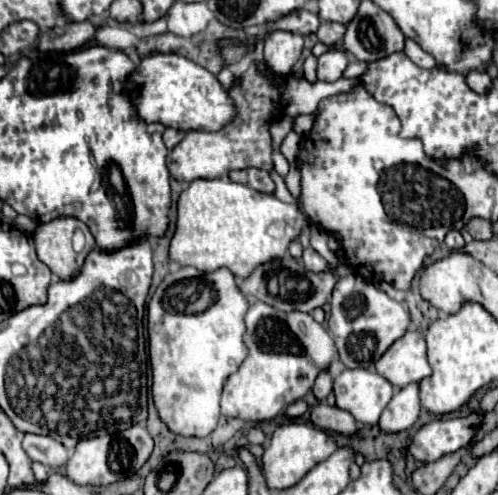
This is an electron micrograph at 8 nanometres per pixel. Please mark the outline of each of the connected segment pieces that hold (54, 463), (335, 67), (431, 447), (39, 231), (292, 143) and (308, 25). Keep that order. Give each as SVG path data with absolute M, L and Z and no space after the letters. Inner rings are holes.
M26 434L22 448L30 456L30 460L40 462L48 468L60 468L68 462L68 450L52 440L50 436L38 436L38 434Z
M330 50L318 58L318 80L334 82L342 78L342 72L348 64L344 50Z
M470 412L464 418L432 420L412 438L408 452L420 462L436 462L446 454L458 452L472 442L482 422L482 412Z
M60 216L40 224L34 230L34 242L38 258L62 280L76 276L84 264L86 254L94 248L94 236L90 234L88 226L72 216ZM74 228L82 228L86 234L86 248L80 254L72 250Z
M288 132L288 136L282 142L282 154L290 160L290 164L296 162L298 150L300 150L300 136L296 132Z
M294 10L294 12L282 16L280 20L276 20L268 32L272 32L272 30L286 30L286 32L292 32L292 34L306 36L310 32L316 32L318 26L320 26L318 14L312 14L308 10Z

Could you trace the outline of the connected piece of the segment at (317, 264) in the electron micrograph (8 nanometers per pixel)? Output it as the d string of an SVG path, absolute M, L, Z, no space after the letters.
M304 248L304 254L302 254L302 262L308 270L312 272L324 272L326 270L326 260L314 250L314 248Z

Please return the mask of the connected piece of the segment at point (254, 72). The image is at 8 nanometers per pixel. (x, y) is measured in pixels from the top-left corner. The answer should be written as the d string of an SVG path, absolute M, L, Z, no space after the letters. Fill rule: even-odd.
M252 64L242 76L240 86L230 90L230 96L236 102L236 120L224 126L218 132L190 130L182 138L182 142L168 154L166 166L174 180L192 182L198 178L226 178L230 170L240 170L248 166L256 166L262 170L272 170L272 136L270 124L278 118L280 90L272 84L270 78L258 72L256 64Z

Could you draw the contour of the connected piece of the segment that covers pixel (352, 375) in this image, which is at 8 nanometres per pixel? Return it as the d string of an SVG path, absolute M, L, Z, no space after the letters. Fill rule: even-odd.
M368 368L344 370L334 378L336 406L348 410L360 424L378 424L378 418L394 392L394 384Z

